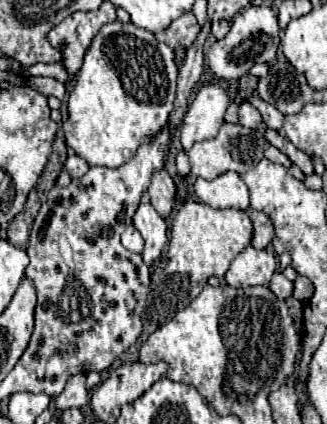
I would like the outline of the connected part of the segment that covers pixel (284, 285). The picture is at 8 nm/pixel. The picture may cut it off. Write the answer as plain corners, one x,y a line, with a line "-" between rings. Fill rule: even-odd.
275,272
273,274
273,278
271,278
271,282
269,282
269,290
279,298
279,300
285,300
285,298
289,298
291,294
293,294
293,282
289,282
285,276
283,276
283,272

